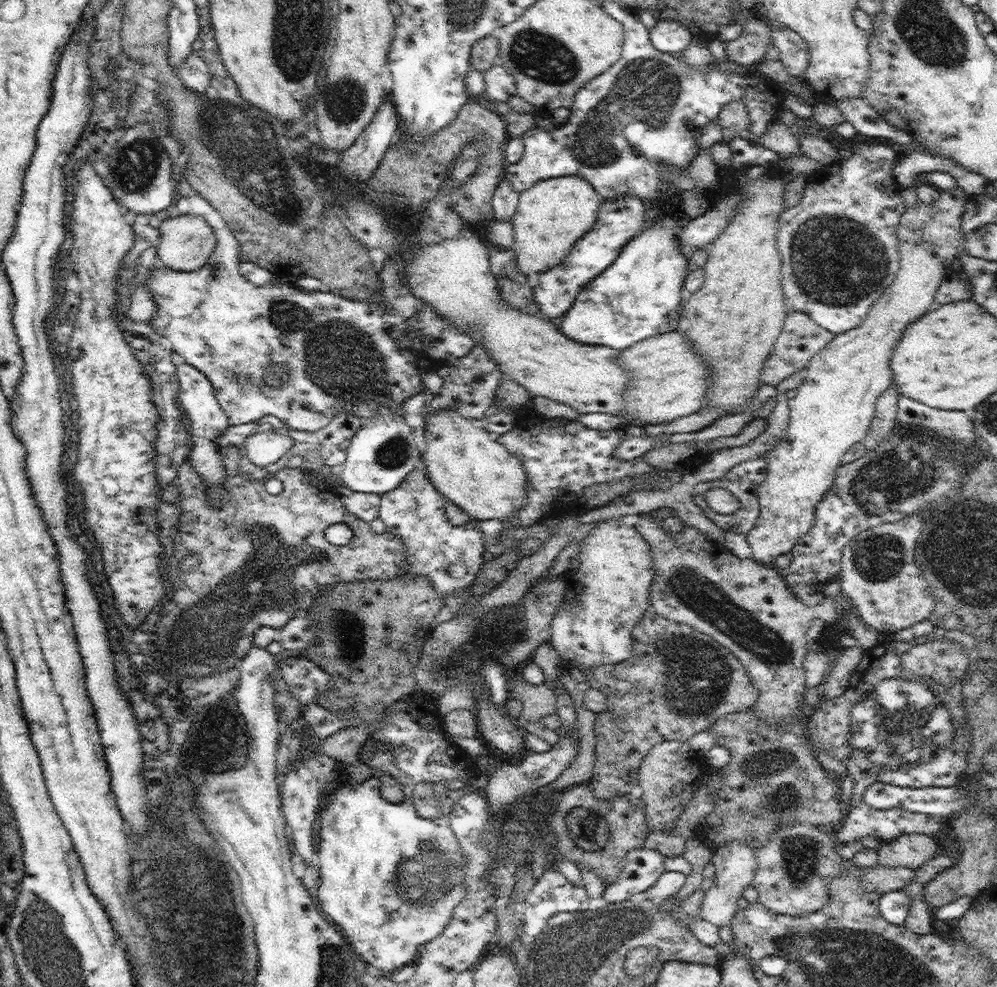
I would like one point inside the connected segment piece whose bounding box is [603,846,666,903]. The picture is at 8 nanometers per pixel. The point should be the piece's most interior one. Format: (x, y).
(643, 866)

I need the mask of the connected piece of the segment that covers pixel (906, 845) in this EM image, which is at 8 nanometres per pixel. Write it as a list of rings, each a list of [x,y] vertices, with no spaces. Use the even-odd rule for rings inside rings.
[[[918,833],[902,835],[895,838],[888,846],[886,846],[886,848],[877,851],[879,860],[876,865],[889,867],[902,865],[911,868],[914,871],[918,871],[926,860],[932,858],[934,855],[938,854],[938,852],[941,852],[941,850],[940,844],[930,835]]]

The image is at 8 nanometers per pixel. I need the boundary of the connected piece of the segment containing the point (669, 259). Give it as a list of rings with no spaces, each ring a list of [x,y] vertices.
[[[664,215],[649,229],[631,238],[621,249],[618,258],[577,295],[572,308],[558,322],[560,330],[572,340],[587,345],[609,346],[620,351],[646,338],[677,330],[683,310],[682,285],[687,277],[690,258],[685,249],[681,249],[679,238],[674,233],[678,222],[678,216]]]

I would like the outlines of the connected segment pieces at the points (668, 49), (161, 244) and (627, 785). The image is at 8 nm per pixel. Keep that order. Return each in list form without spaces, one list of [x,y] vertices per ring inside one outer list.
[[[660,20],[649,31],[649,38],[657,50],[664,53],[684,53],[692,43],[692,34],[684,24],[674,20]]]
[[[190,212],[167,218],[161,224],[160,237],[156,242],[157,262],[156,267],[192,272],[201,269],[216,248],[216,237],[213,228],[208,225],[201,215]]]
[[[652,606],[644,611],[643,617],[640,618],[640,622],[634,626],[634,630],[632,630],[632,639],[632,652],[630,653],[630,656],[622,662],[581,668],[581,672],[585,676],[589,686],[603,692],[607,700],[605,709],[596,713],[594,721],[593,731],[595,732],[596,737],[595,763],[592,779],[587,782],[589,788],[592,789],[593,793],[596,795],[596,798],[600,798],[601,801],[618,800],[628,794],[634,786],[639,784],[638,774],[642,759],[649,753],[649,750],[655,744],[664,741],[682,741],[683,739],[686,740],[692,738],[694,733],[709,729],[719,718],[726,717],[731,713],[752,709],[754,701],[756,701],[759,694],[759,690],[749,678],[745,666],[727,648],[718,644],[718,642],[712,639],[709,635],[697,632],[688,625],[660,618]]]

